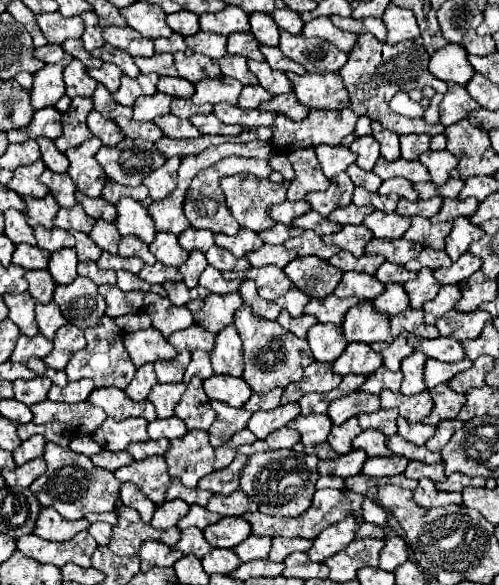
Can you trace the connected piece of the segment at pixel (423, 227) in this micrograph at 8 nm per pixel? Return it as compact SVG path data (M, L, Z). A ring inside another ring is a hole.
M413 217L411 227L405 231L405 239L419 243L425 249L443 249L445 237L451 231L451 223L431 223L423 217Z

